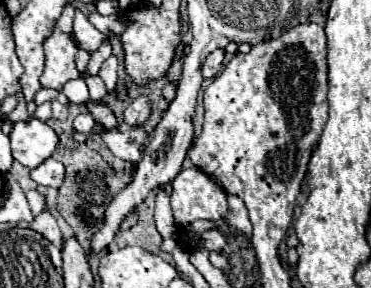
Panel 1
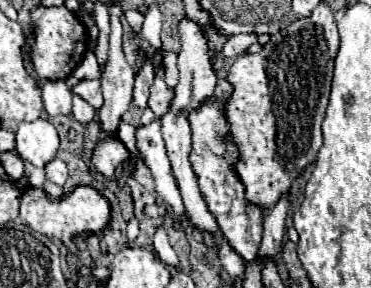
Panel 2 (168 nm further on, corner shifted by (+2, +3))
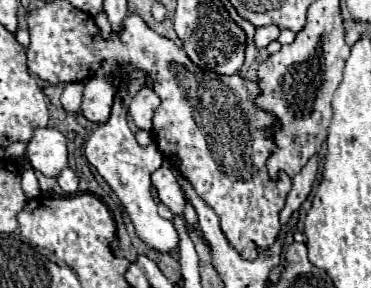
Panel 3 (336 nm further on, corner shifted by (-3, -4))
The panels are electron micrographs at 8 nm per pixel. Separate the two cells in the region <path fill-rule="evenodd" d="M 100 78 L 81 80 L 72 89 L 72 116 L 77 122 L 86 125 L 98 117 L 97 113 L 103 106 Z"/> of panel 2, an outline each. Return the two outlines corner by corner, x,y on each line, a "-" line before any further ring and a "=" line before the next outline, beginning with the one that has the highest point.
100,78
92,80
81,80
77,86
74,86
72,92
74,95
81,96
83,100
87,100
91,106
94,106
99,111
103,106
103,96
=
73,95
72,98
72,116
77,122
86,125
91,123
91,120
96,119
98,110
91,106
87,100
83,100
81,96

